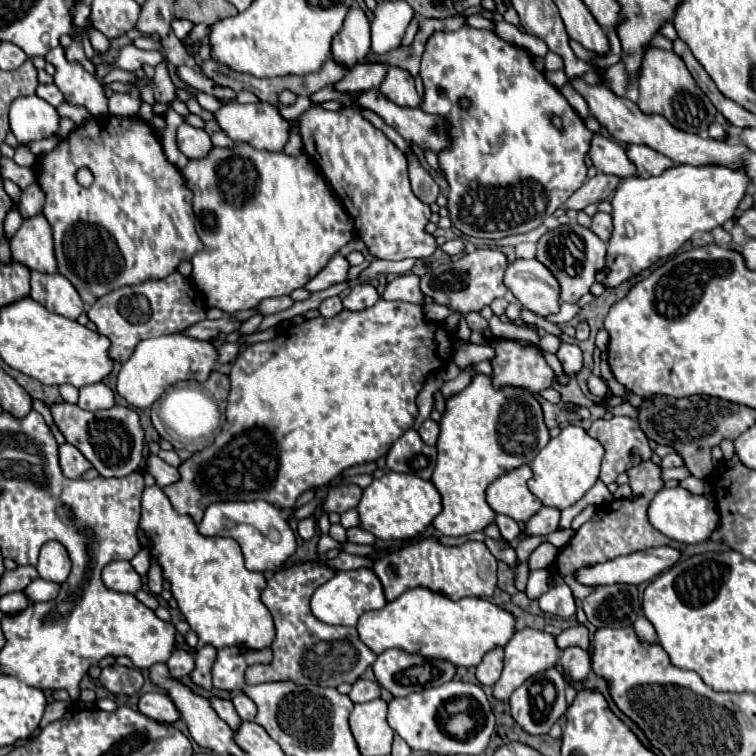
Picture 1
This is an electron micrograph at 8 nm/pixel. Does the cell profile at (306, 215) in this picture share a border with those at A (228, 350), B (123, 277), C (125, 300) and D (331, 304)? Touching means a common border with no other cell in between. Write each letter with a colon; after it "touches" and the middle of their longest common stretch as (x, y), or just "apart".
A: apart
B: touches (193, 213)
C: touches (198, 292)
D: apart

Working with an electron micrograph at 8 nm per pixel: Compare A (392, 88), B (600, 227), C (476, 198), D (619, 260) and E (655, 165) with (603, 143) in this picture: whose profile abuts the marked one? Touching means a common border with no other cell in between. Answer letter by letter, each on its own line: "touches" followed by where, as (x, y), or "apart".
A: apart
B: apart
C: touches (590, 144)
D: touches (630, 177)
E: touches (631, 160)

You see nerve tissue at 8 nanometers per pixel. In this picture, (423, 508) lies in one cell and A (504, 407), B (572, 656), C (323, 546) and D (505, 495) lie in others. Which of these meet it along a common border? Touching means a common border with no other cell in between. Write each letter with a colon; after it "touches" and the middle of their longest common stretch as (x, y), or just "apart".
A: touches (441, 500)
B: apart
C: apart
D: apart

